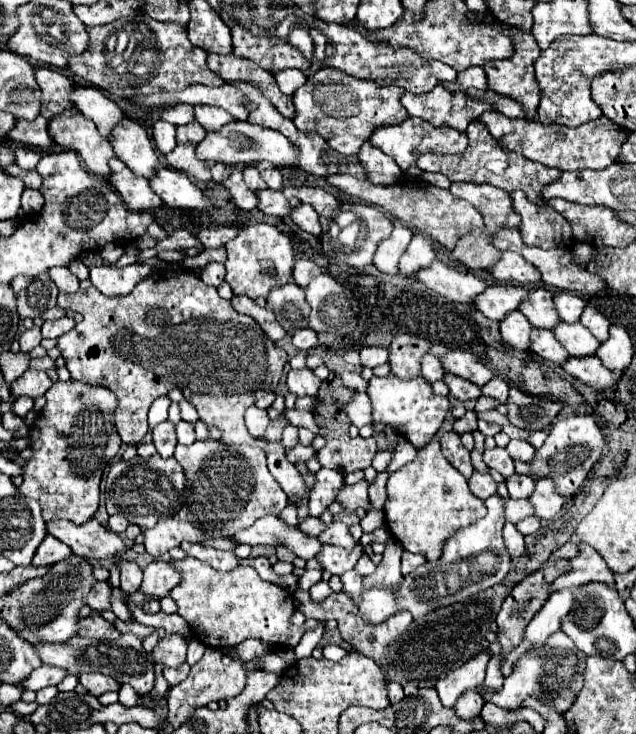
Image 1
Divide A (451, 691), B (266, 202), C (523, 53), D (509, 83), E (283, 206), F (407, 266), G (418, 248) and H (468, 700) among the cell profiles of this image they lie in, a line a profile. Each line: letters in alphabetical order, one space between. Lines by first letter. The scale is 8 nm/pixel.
A
B E
C D
F G
H

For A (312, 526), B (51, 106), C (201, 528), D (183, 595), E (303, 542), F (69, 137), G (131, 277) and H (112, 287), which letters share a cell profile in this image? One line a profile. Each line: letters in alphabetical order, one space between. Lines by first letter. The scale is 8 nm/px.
A
B
C
D
E
F
G H

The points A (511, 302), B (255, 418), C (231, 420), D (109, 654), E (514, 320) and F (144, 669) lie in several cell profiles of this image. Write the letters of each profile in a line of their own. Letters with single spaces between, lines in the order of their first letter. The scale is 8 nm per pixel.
A
B
C
D F
E

